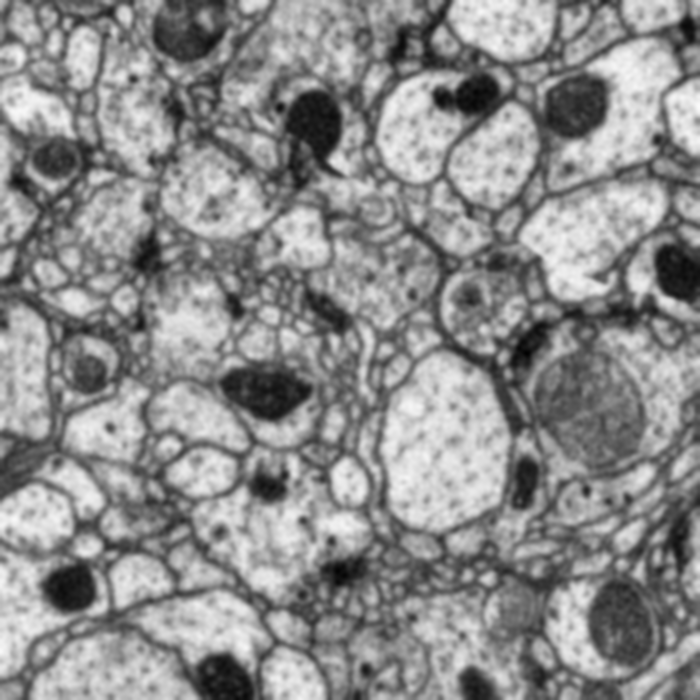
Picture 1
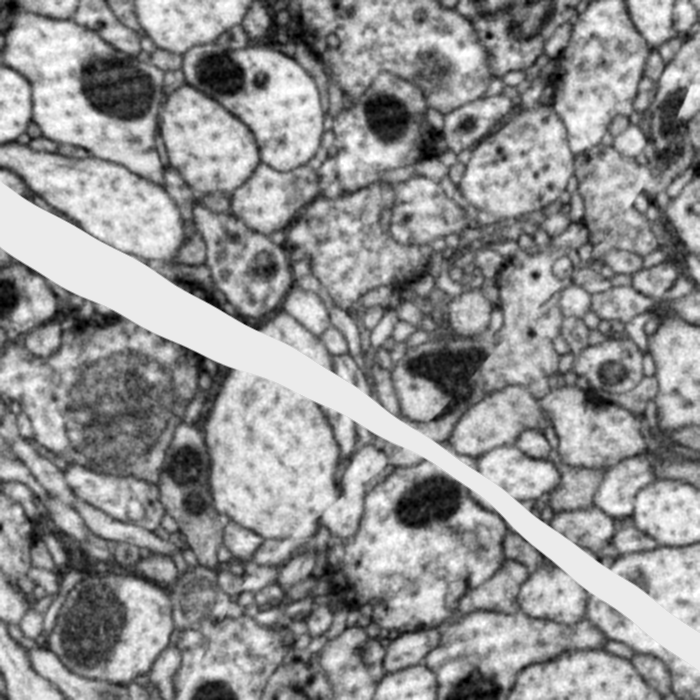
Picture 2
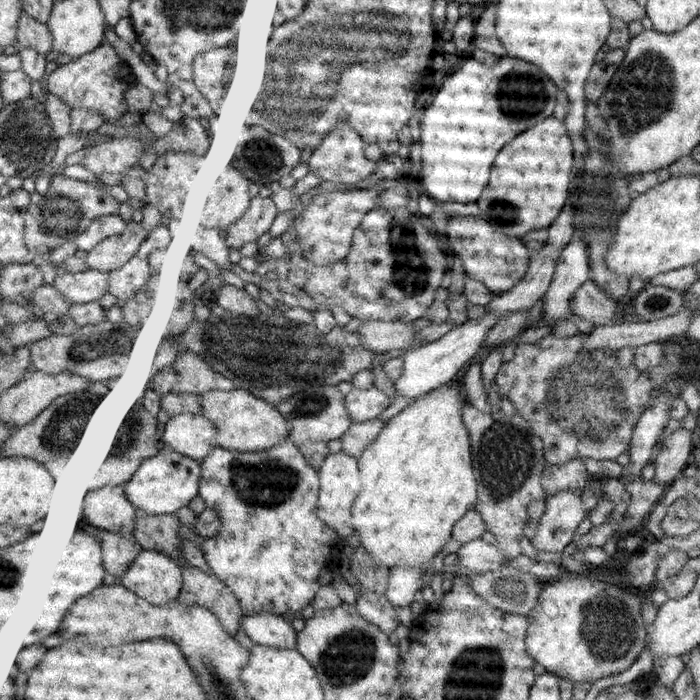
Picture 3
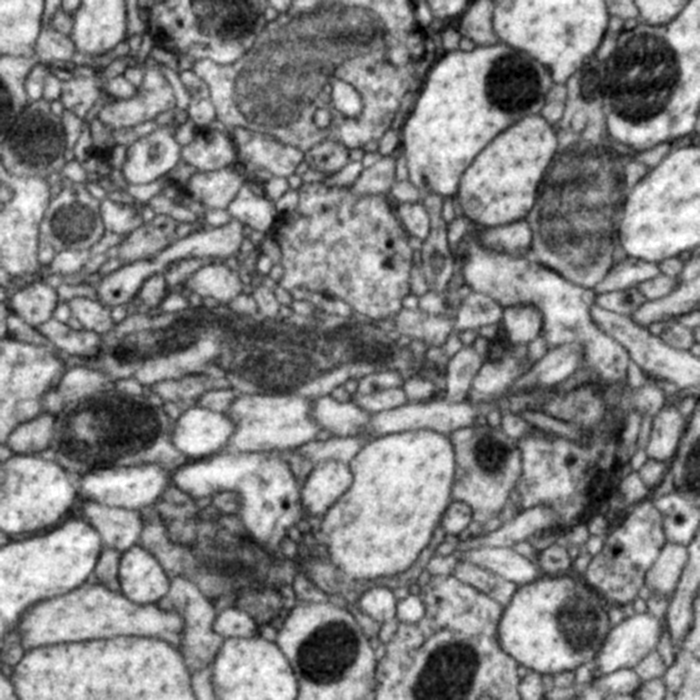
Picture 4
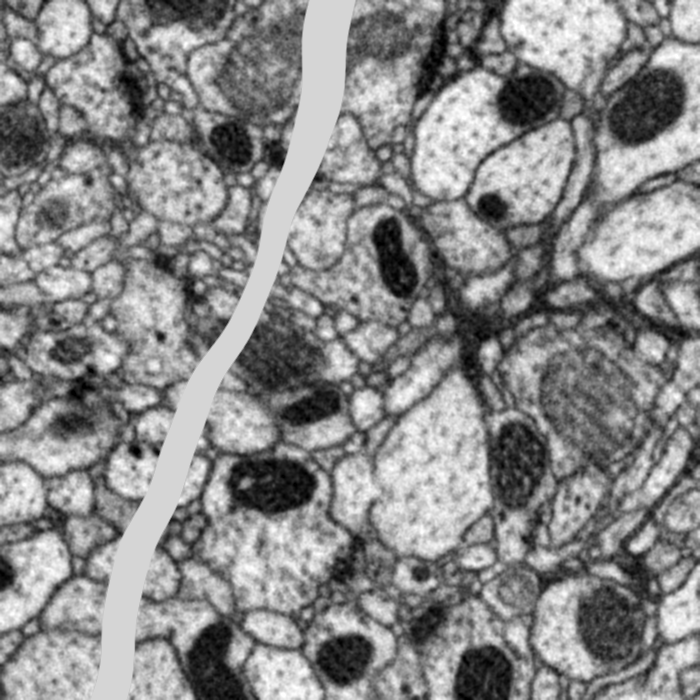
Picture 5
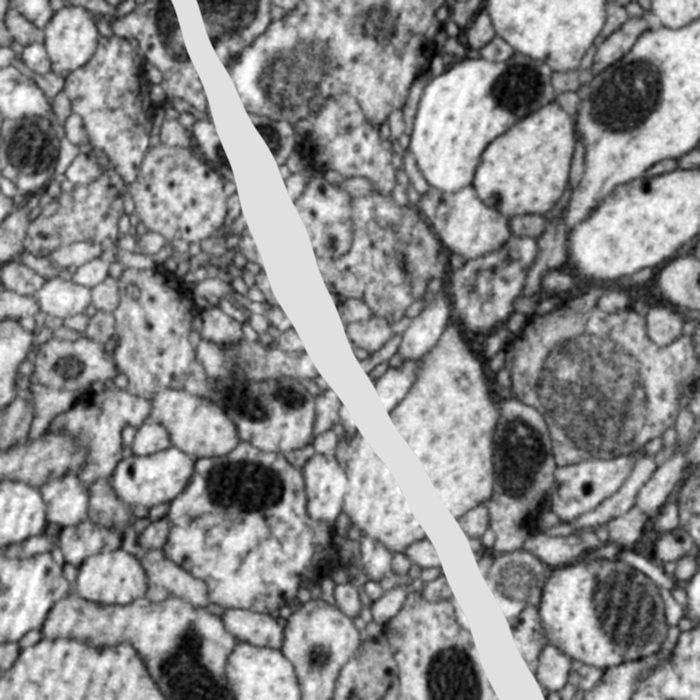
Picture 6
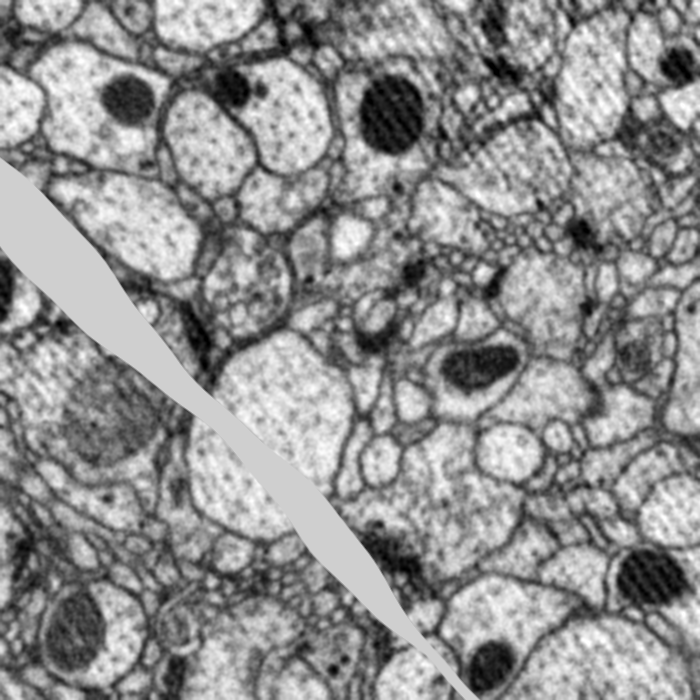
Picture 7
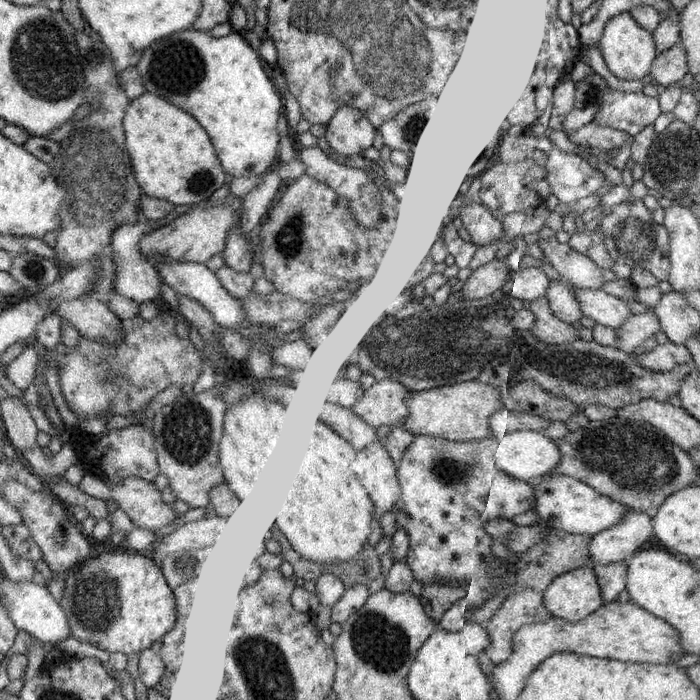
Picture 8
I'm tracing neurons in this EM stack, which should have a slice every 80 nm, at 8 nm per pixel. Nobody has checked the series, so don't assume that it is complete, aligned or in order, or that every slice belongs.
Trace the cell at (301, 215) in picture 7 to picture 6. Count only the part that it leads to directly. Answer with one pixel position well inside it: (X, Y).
(461, 220)

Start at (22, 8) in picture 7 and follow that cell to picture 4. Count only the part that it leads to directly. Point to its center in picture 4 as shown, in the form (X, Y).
(661, 0)

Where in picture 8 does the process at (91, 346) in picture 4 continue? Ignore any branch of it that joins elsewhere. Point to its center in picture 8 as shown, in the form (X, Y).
(665, 357)

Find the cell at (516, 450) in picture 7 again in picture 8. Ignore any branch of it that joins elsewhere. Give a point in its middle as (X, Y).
(568, 505)

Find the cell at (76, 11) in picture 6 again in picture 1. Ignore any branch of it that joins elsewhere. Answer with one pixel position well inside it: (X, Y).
(78, 71)

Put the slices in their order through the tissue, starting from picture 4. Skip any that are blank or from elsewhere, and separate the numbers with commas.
4, 8, 3, 5, 6, 2, 1, 7

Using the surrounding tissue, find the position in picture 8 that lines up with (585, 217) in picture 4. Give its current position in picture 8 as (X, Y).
(86, 191)

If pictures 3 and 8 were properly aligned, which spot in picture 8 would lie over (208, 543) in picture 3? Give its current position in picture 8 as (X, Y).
(514, 557)

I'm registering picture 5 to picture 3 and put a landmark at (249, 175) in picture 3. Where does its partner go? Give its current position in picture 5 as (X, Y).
(223, 166)

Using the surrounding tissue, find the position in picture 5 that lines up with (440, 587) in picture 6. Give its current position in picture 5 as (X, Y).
(473, 587)

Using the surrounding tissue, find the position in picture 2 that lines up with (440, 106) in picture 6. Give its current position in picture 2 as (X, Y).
(292, 90)

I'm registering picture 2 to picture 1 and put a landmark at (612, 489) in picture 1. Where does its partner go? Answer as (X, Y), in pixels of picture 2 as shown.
(99, 489)

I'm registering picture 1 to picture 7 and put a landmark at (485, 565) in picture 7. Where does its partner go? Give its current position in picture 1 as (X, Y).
(233, 576)

